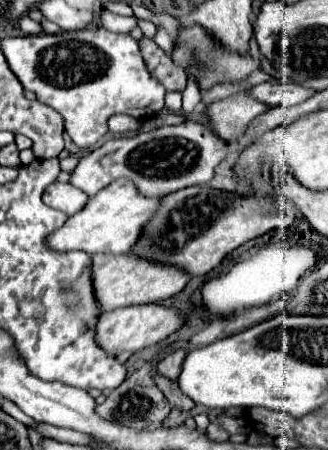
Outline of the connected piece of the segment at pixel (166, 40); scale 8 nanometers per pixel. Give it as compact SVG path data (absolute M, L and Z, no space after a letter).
M156 27L156 35L154 35L154 41L156 41L156 45L160 45L168 55L170 55L170 47L172 47L172 41L170 41L172 37L168 35L168 31L164 29L164 27Z

